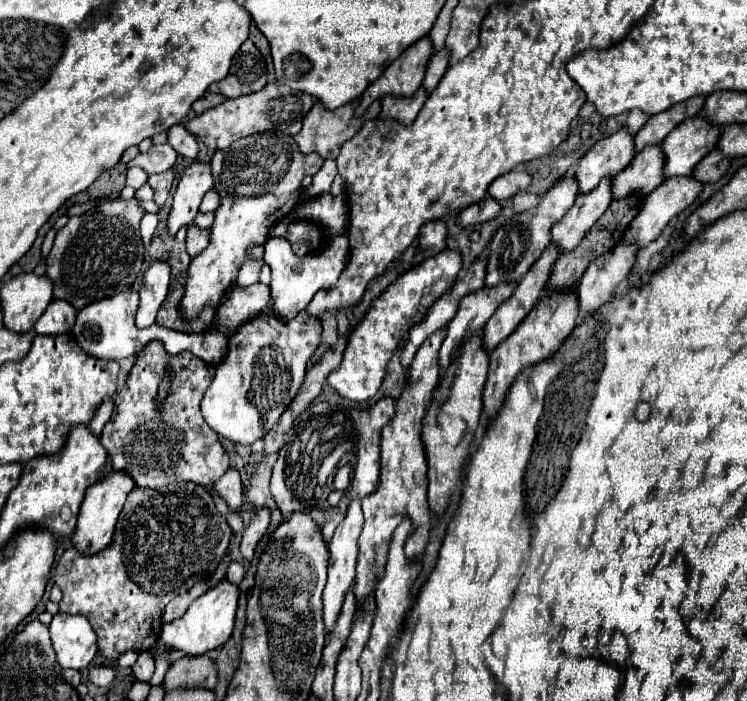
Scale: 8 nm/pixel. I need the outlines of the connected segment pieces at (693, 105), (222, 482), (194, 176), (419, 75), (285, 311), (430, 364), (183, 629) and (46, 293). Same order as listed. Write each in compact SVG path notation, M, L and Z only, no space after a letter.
M689 99L687 103L677 103L671 109L663 111L663 115L653 115L645 123L645 127L635 135L635 151L641 151L645 145L663 143L663 139L687 117L701 113L705 99Z
M229 469L219 481L213 483L213 489L221 495L221 499L229 505L231 511L239 511L243 505L243 495L241 495L241 479L237 469Z
M197 159L179 177L175 197L173 197L173 209L167 221L169 235L175 235L179 227L193 223L195 215L199 213L201 199L209 189L213 189L211 165L209 161Z
M423 37L419 43L407 47L399 59L395 59L383 75L367 87L367 95L381 99L389 93L393 95L413 95L421 83L427 69L427 63L433 55L433 43L429 37Z
M344 234L334 238L331 247L325 249L319 255L305 255L305 257L297 257L291 251L291 245L285 239L279 237L271 237L264 244L263 261L271 267L271 299L273 299L273 313L279 315L279 319L295 319L297 313L305 311L307 305L311 303L313 295L317 291L327 291L331 289L341 271L347 265L347 257L349 254L348 235Z
M439 329L439 333L435 331L419 347L409 367L407 385L403 387L401 397L397 399L395 419L391 419L391 423L387 423L387 427L383 427L381 431L379 487L371 495L367 495L367 499L361 499L365 523L359 535L357 583L355 583L357 601L377 589L377 583L385 571L385 557L387 557L391 535L403 519L411 519L411 523L415 525L415 531L405 545L407 557L417 557L417 555L423 557L423 551L427 547L429 529L431 529L431 511L427 503L427 459L421 441L421 425L423 425L427 401L431 399L431 389L437 387L439 381L439 347L443 339L445 339L445 329Z
M221 581L217 587L209 589L199 599L195 599L181 619L177 619L175 623L163 625L161 641L165 645L169 645L171 649L181 651L183 655L189 655L189 657L205 655L213 649L223 647L227 643L227 639L231 637L231 631L233 631L237 599L239 599L239 587L231 585L229 581Z
M21 273L1 287L3 323L15 333L33 329L35 321L43 315L53 299L51 279L35 273Z

